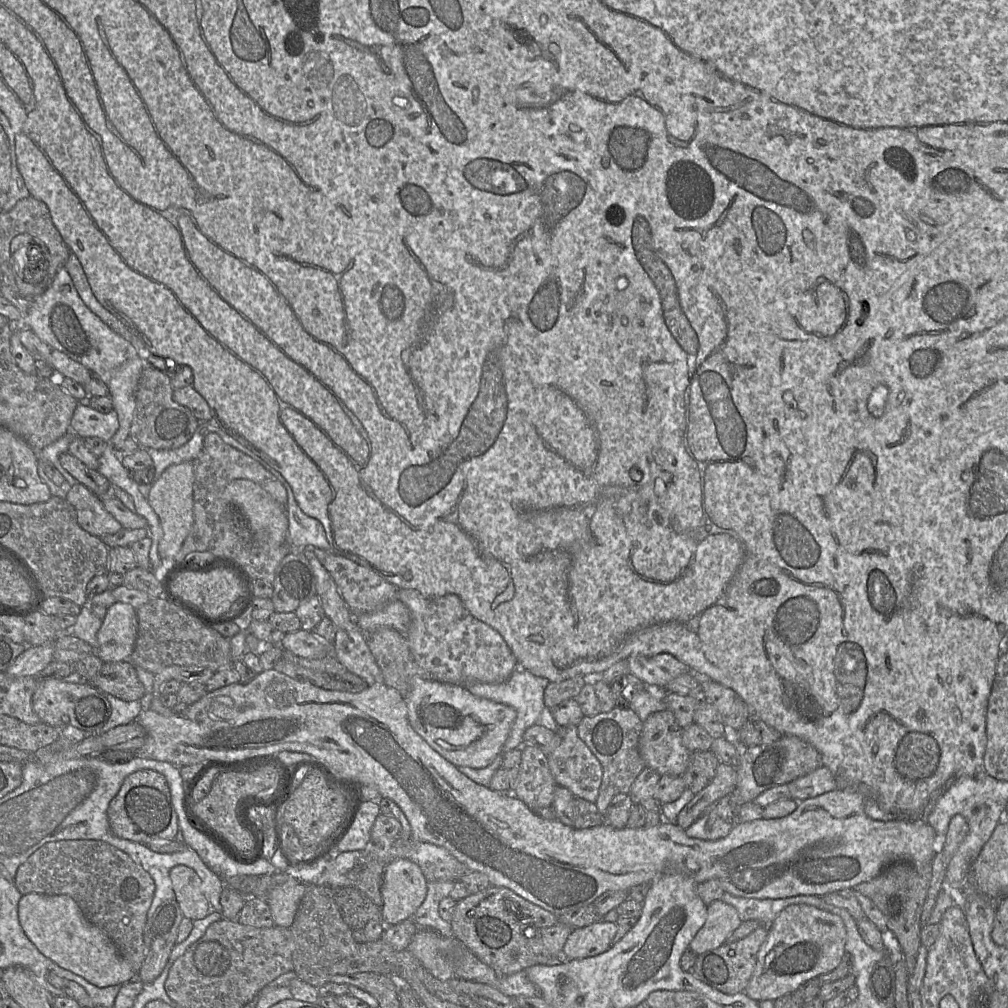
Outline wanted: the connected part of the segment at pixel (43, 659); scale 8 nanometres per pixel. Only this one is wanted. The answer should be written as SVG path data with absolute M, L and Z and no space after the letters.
M54 642L42 645L27 645L26 649L6 669L13 677L37 676L53 661Z

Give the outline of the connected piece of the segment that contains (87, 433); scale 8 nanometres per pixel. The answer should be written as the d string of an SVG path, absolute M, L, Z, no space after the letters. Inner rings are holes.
M79 402L71 419L71 431L81 438L98 437L106 443L119 428L118 414L113 409L109 413L101 413L88 405Z

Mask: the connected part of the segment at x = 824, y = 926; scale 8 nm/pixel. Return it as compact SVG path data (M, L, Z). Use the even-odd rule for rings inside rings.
M793 904L785 907L773 920L773 922L769 925L764 925L768 927L768 935L764 943L762 944L757 957L756 967L753 973L753 976L748 983L744 993L751 999L760 1002L764 1000L772 1000L775 1001L777 998L782 997L787 994L792 994L800 985L803 983L817 978L823 974L826 974L832 970L834 970L839 963L845 953L845 943L846 943L846 928L843 920L838 916L826 910L819 909L815 906L808 904Z

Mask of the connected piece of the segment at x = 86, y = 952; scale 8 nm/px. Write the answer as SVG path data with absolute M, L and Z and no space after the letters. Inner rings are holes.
M23 895L18 903L18 918L27 937L44 956L99 988L121 985L138 976L113 941L85 918L69 895Z

